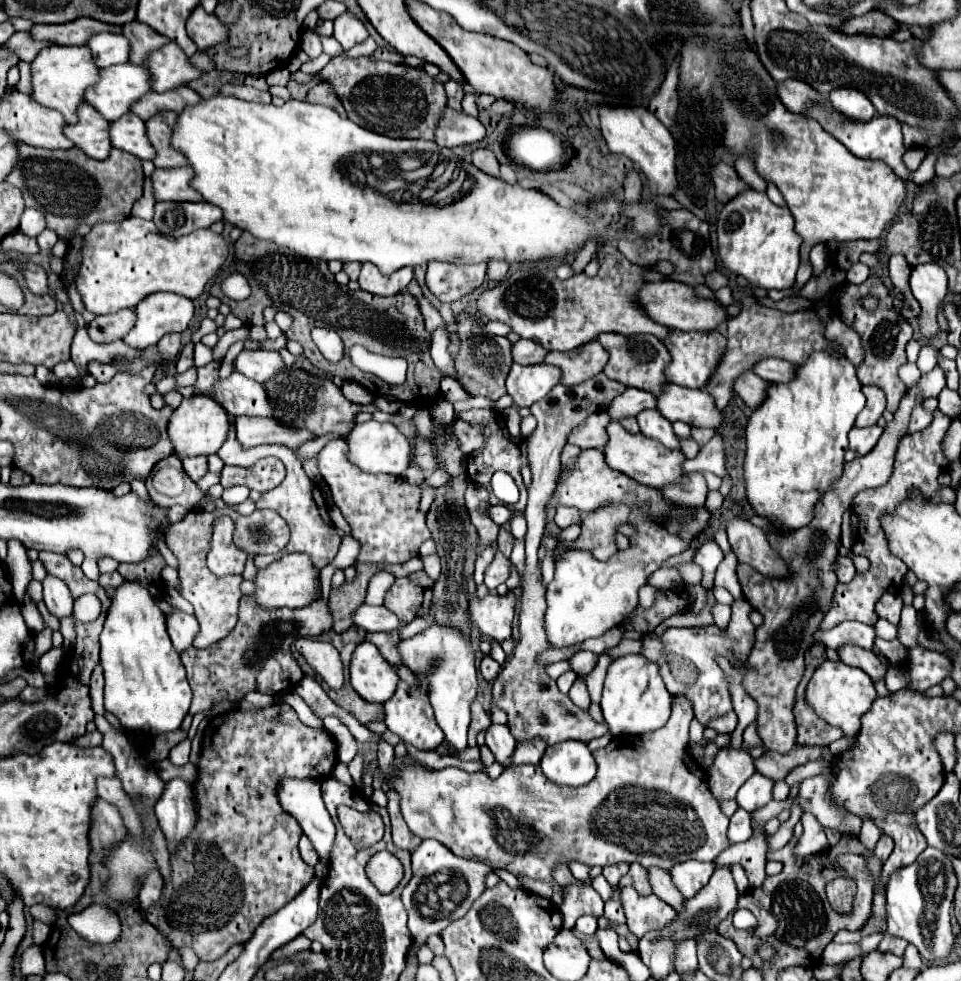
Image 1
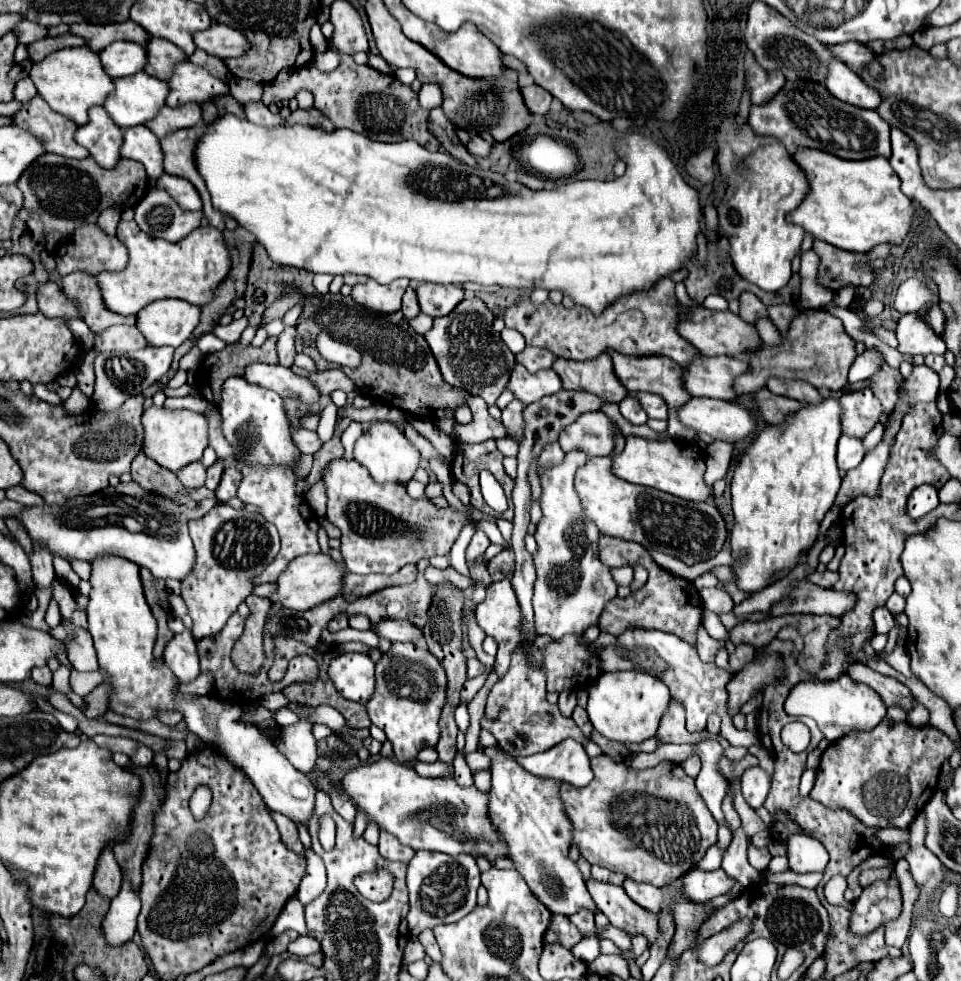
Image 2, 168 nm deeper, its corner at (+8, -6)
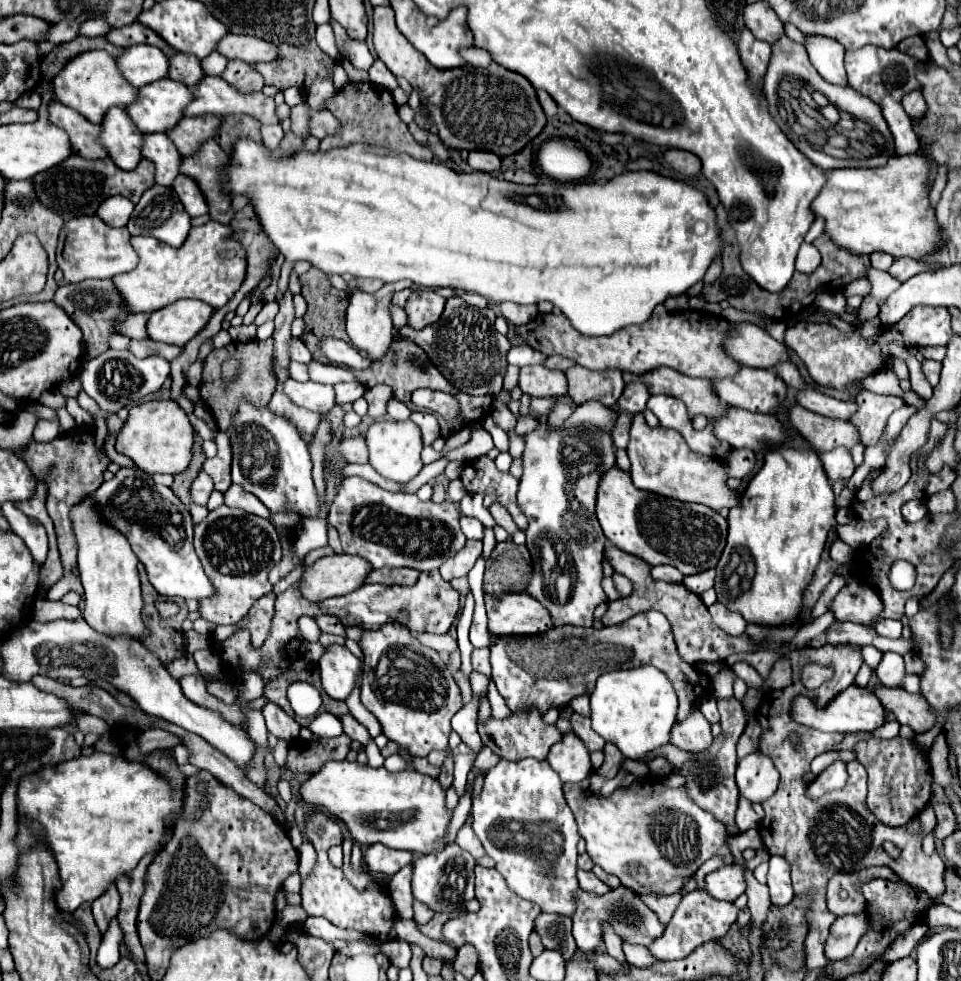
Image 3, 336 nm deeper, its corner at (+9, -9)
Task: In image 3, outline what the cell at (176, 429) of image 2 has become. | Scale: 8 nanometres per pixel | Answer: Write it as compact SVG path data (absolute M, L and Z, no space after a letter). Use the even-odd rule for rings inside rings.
M150 401L142 405L134 405L124 427L118 433L116 449L118 453L130 457L134 465L150 475L154 473L182 473L192 459L192 443L194 429L186 411L174 401Z

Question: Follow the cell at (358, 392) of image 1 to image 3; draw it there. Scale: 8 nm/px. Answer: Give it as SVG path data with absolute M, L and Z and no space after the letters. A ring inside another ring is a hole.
M354 381L354 383L336 383L334 385L336 389L336 403L338 405L344 405L344 403L354 403L358 397L364 395L364 385L360 381Z

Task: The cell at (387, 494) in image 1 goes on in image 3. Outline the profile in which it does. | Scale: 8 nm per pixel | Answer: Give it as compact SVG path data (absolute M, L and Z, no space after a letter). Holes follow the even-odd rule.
M346 477L342 481L340 491L328 513L328 523L338 529L344 553L368 559L374 565L374 569L438 569L466 543L458 519L460 509L452 501L420 501L416 495L386 491L362 477Z

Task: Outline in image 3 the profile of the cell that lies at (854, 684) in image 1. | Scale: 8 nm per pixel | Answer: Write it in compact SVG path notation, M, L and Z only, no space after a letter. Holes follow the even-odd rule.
M856 685L848 687L836 699L832 699L832 703L828 703L828 707L824 711L816 711L816 707L812 707L812 703L808 703L808 699L796 699L796 719L798 719L798 723L802 723L806 727L816 727L816 729L828 731L828 733L874 731L880 725L884 725L884 721L886 721L884 707L878 701L878 697L870 689L862 689Z

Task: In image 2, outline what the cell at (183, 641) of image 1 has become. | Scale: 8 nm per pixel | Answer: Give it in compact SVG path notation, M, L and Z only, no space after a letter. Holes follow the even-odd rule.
M189 630L175 634L163 652L163 662L173 670L179 682L191 682L199 676L199 658L195 650L195 640Z

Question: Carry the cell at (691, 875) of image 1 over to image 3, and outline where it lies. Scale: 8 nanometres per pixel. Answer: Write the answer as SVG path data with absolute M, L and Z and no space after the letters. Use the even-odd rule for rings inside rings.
M738 863L720 867L706 875L706 891L724 901L736 901L746 891L746 879L744 879L744 867Z

